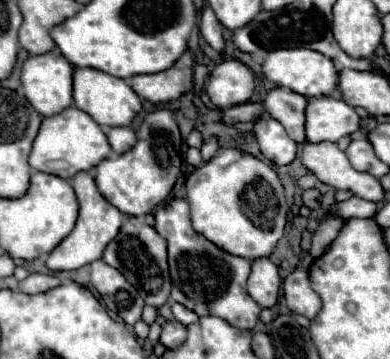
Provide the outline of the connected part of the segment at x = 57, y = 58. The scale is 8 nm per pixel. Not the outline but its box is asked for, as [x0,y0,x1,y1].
[21,48,73,116]

